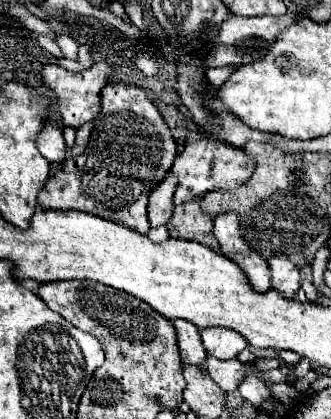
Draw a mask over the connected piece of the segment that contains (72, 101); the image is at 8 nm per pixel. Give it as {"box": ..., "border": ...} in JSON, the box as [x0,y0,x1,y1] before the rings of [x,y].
{"box":[40,52,114,128],"border":[[[92,52],[92,54],[94,54],[94,64],[88,70],[68,72],[58,64],[46,64],[40,72],[42,84],[56,94],[56,102],[60,106],[60,116],[62,116],[64,126],[80,128],[82,124],[92,122],[96,118],[96,114],[100,112],[100,90],[104,88],[104,84],[110,82],[114,66],[108,64],[100,52]]]}

